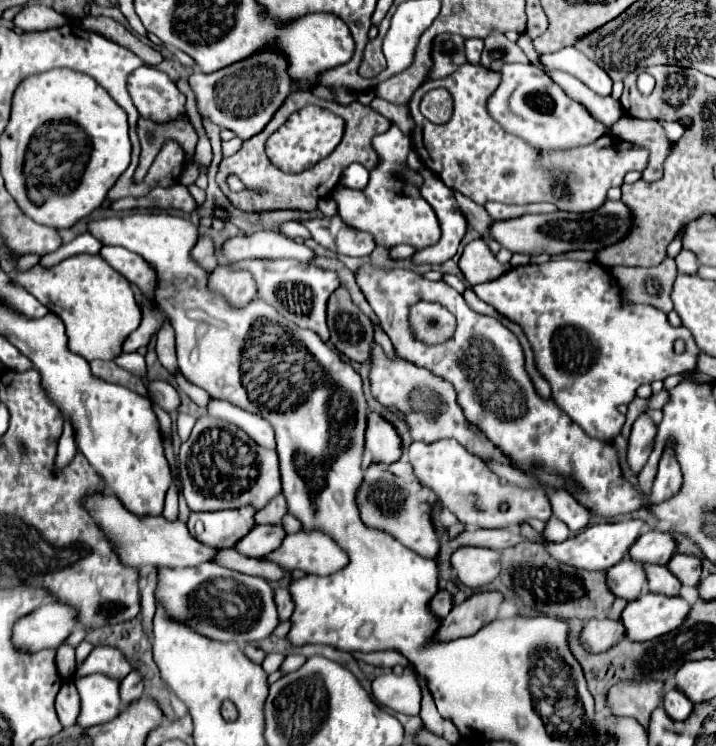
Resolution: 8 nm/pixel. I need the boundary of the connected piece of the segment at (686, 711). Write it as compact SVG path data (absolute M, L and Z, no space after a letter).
M668 690L664 694L664 710L672 720L680 720L680 722L686 720L690 716L692 708L694 708L694 704L682 692Z

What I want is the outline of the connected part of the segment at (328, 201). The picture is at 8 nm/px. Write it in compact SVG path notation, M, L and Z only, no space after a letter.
M332 197L321 198L318 202L318 209L326 217L332 217L337 215L337 203Z

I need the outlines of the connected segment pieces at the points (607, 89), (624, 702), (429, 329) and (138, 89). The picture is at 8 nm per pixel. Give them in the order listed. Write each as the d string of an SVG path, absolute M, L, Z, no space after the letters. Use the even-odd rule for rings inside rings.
M572 46L562 48L554 54L542 54L540 64L548 70L562 70L562 72L576 76L598 96L610 96L610 92L612 92L610 76L596 62L588 60L582 52L578 52Z
M616 684L610 692L610 706L616 716L632 716L640 724L648 726L650 712L660 704L660 692L664 684Z
M416 302L408 314L410 328L416 340L434 346L448 342L456 332L456 318L444 306L434 302ZM434 322L434 324L432 324Z
M152 66L134 70L128 78L128 90L142 118L166 124L186 116L186 98L168 76Z

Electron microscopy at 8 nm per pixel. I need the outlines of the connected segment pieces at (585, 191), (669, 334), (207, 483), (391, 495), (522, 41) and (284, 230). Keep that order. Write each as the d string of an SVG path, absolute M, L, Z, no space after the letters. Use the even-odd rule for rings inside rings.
M462 64L442 80L424 82L410 100L410 114L416 122L416 128L410 134L412 148L420 154L424 166L430 168L448 188L462 192L476 204L486 204L488 200L504 204L552 202L558 210L590 212L606 202L608 188L620 186L628 170L646 168L648 152L636 144L618 140L612 134L568 152L536 152L518 136L504 132L500 124L488 116L486 100L496 90L498 80L498 72L484 66ZM432 88L446 88L452 94L454 112L446 124L432 124L418 110L420 98Z
M550 260L546 264L526 264L510 268L500 278L474 286L472 290L480 300L494 306L502 316L516 322L524 330L534 352L536 368L550 382L554 404L566 412L590 438L614 442L626 422L626 416L618 412L618 404L632 402L638 386L696 368L696 356L700 350L694 336L684 326L674 330L664 312L658 312L648 304L626 302L624 288L620 288L610 270L598 262ZM676 338L686 342L684 354L674 352Z
M202 416L190 438L180 446L180 480L186 504L194 512L232 510L252 506L264 508L280 494L280 470L274 450L260 448L244 430L224 420Z
M372 464L364 476L362 488L358 492L358 504L360 504L360 516L364 516L364 524L384 528L386 532L392 532L406 548L414 550L420 556L434 558L438 554L438 536L434 532L434 526L430 522L430 508L432 502L424 500L420 496L420 484L410 482L404 484L398 478L394 478L386 466Z
M520 34L520 38L518 38L516 44L526 52L526 56L530 58L530 62L536 66L536 62L538 62L538 54L536 54L534 48L532 48L532 40L530 40L526 34Z
M284 222L284 224L280 224L278 226L278 232L280 234L284 234L284 236L288 236L288 238L310 238L308 236L308 230L304 230L304 226L300 226L300 224L296 224L296 222Z

